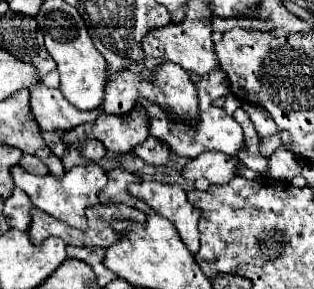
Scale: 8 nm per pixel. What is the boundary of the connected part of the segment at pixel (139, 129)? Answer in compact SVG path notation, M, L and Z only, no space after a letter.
M139 109L125 115L101 113L93 123L85 123L63 133L65 143L97 139L107 147L107 151L113 153L129 153L135 145L139 145L139 141L147 137L147 117Z

